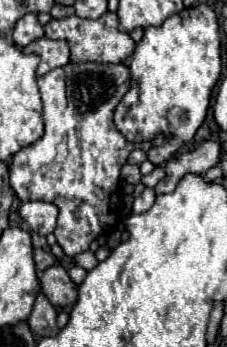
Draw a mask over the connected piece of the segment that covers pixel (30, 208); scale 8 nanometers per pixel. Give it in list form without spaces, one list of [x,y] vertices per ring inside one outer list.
[[[22,202],[18,212],[30,226],[30,230],[40,236],[50,234],[56,228],[58,208],[50,202]]]

